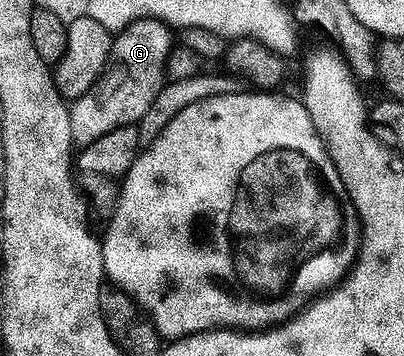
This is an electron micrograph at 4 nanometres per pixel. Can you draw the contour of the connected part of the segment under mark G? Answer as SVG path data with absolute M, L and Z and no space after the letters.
M153 18L134 20L133 23L122 29L111 41L111 53L107 59L107 66L97 78L95 85L85 94L81 94L77 99L70 101L69 130L71 131L72 145L84 148L89 146L89 142L97 142L97 138L101 138L101 134L109 134L109 130L113 130L117 126L138 125L139 120L163 88L167 59L172 47L172 29L162 20L154 20Z

